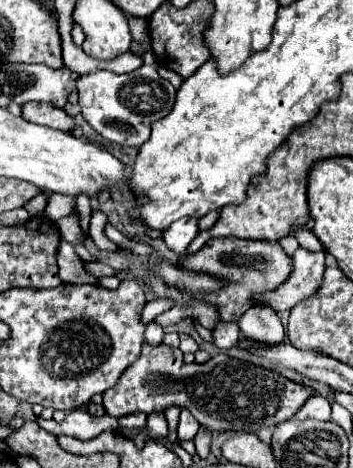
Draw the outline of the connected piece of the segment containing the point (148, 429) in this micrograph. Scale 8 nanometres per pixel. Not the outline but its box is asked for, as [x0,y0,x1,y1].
[131,413,169,449]

